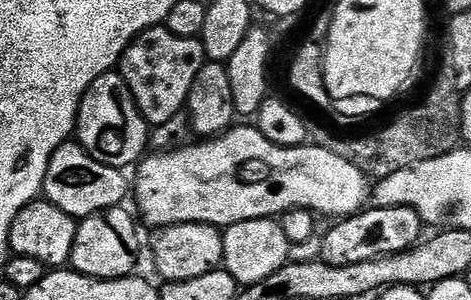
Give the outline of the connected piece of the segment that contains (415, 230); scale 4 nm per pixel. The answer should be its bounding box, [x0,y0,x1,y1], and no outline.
[322,206,425,266]

